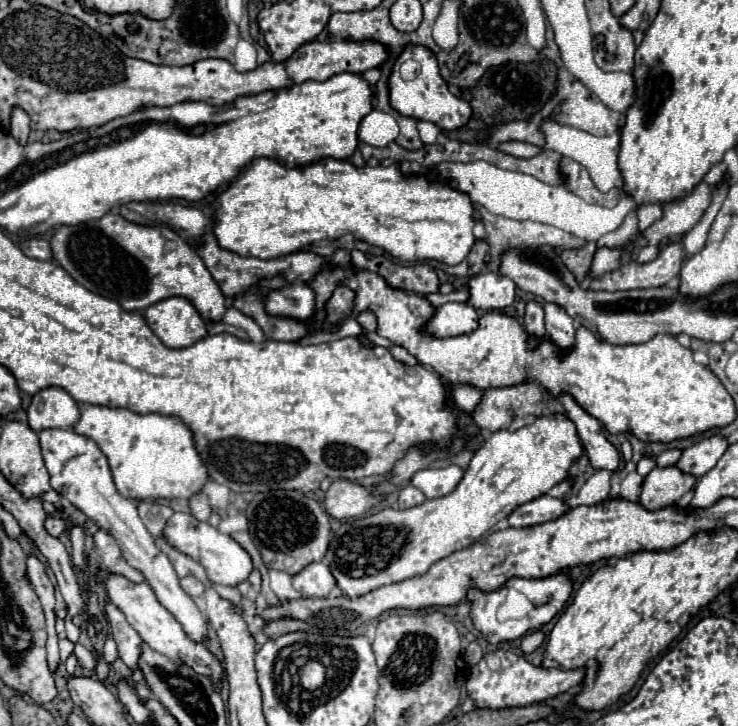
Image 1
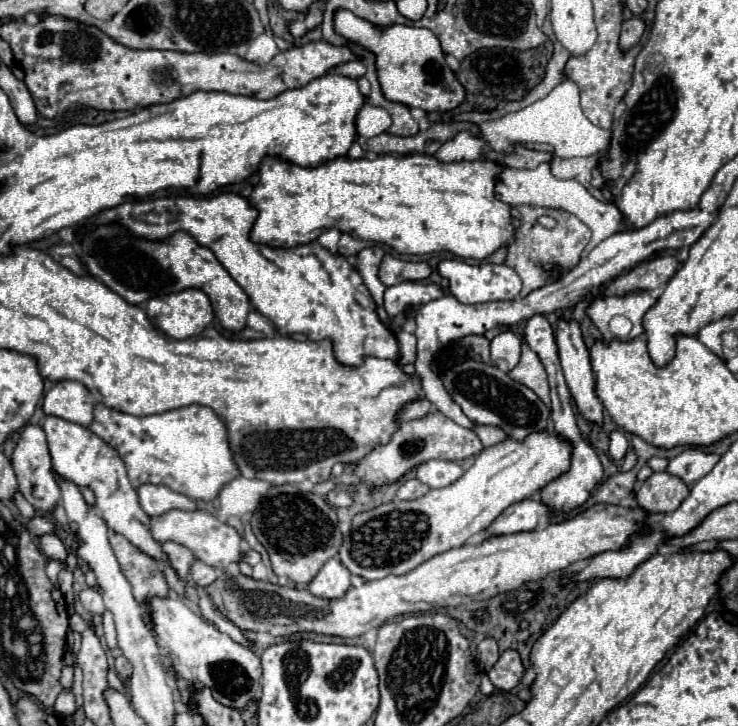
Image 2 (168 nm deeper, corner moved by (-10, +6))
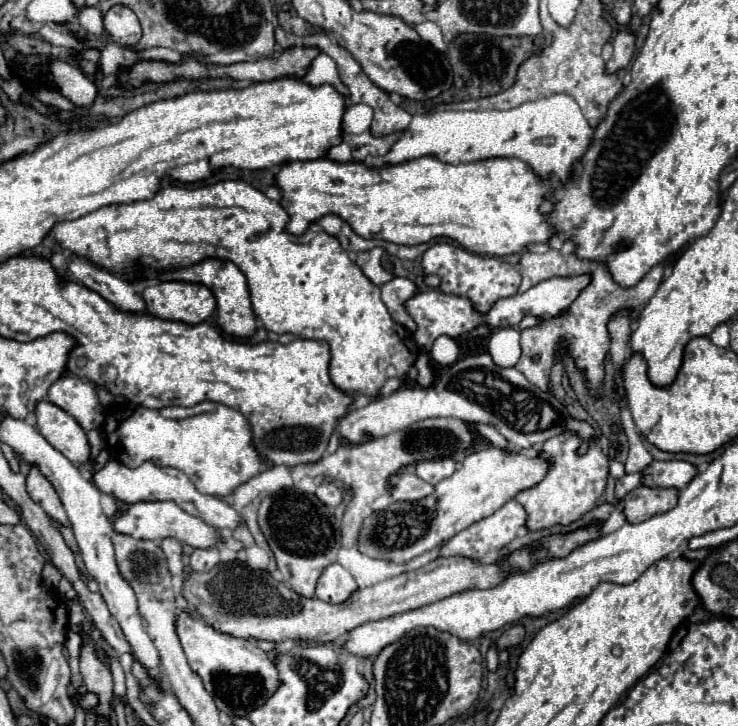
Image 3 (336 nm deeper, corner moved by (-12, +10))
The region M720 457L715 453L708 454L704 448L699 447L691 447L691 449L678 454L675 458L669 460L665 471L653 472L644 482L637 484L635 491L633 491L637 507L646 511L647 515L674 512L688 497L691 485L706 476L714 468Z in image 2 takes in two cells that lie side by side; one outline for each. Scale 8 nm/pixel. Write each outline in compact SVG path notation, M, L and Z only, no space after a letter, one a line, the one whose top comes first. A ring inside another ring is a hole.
M691 447L670 459L665 471L672 476L678 476L689 487L706 476L718 460L720 455L706 453L704 448Z
M667 471L653 472L633 491L637 507L646 511L647 515L674 512L688 497L688 493L690 487Z

